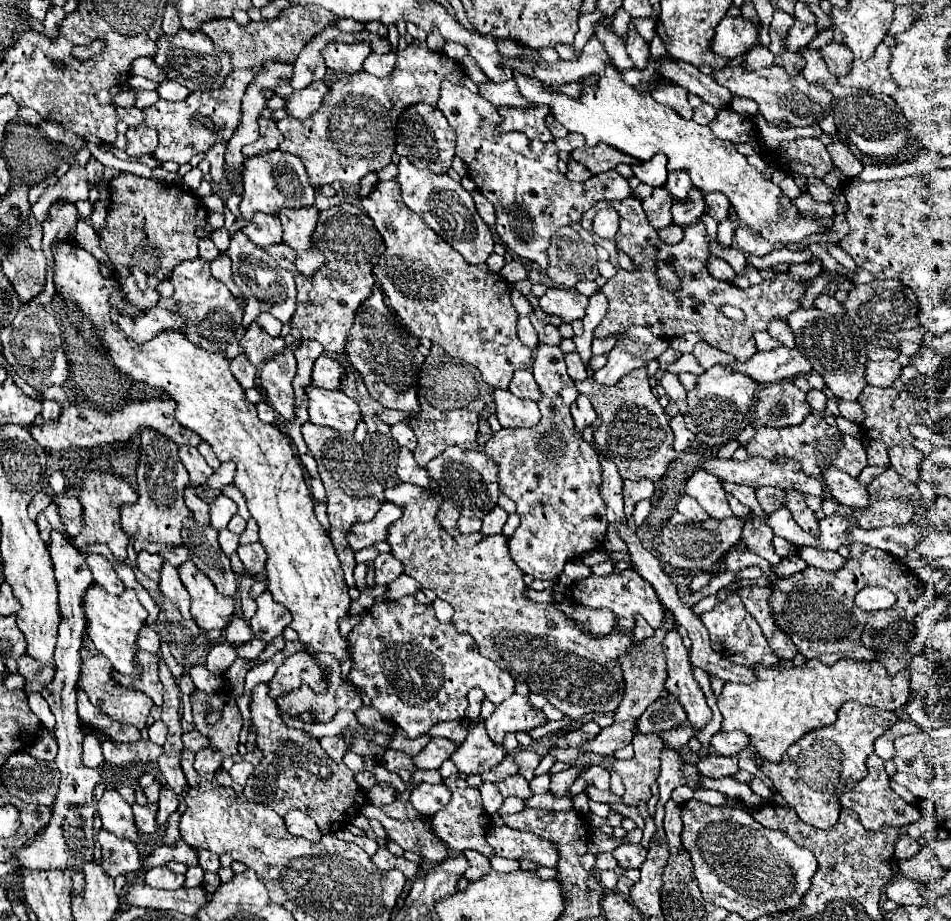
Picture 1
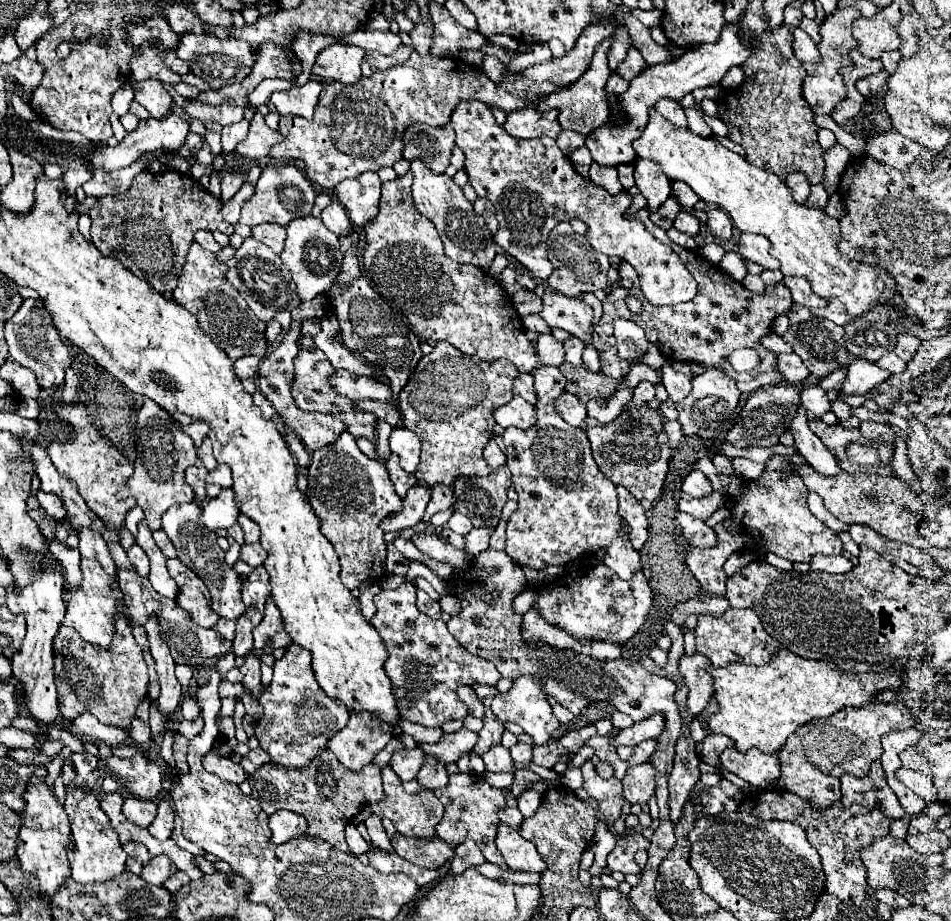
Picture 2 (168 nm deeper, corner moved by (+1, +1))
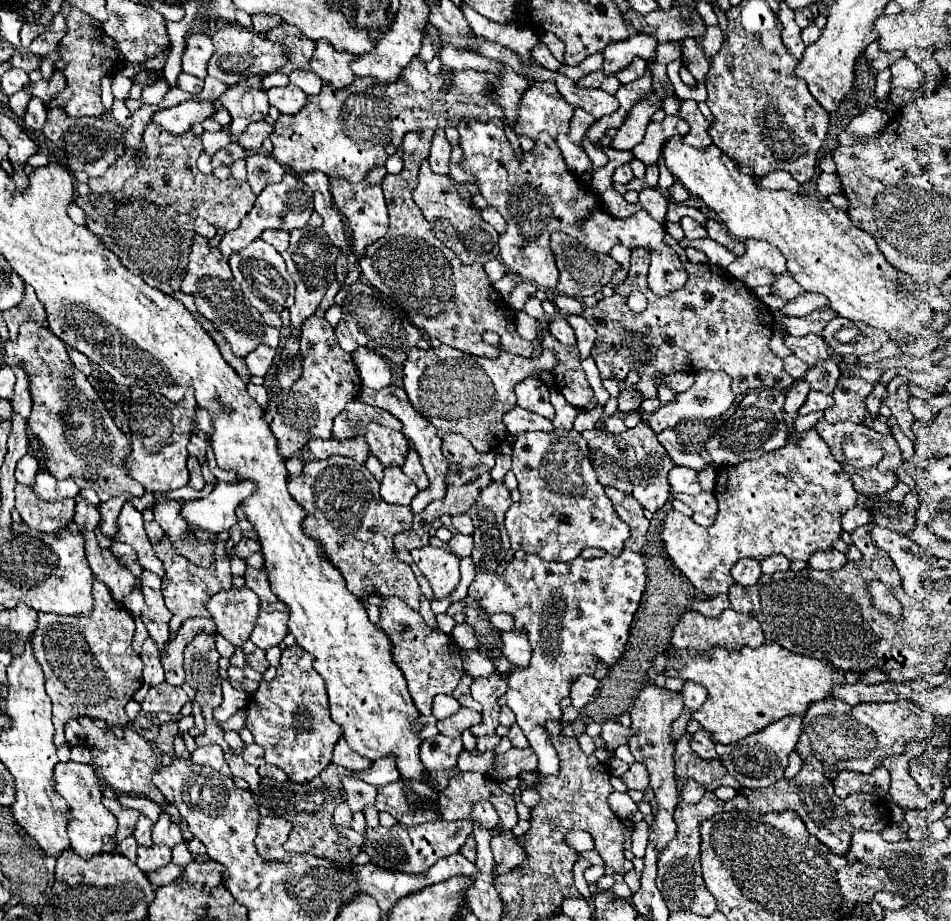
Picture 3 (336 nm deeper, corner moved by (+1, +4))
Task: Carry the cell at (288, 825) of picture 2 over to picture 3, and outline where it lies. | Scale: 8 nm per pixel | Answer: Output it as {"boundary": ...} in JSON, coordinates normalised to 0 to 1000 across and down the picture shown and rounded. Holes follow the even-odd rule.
{"boundary":[[[274,887],[268,920],[270,926],[274,926],[277,935],[295,935],[304,937],[306,928],[298,922],[298,915],[302,913],[308,896],[295,887]]]}

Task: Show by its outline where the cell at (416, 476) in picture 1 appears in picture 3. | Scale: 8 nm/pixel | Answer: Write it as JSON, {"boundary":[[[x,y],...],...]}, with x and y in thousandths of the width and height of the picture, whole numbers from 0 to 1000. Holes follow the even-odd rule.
{"boundary":[[[407,507],[399,535],[401,535],[403,544],[407,544],[407,546],[430,548],[432,542],[438,537],[438,529],[434,527],[434,522],[430,522],[430,518],[422,509]]]}

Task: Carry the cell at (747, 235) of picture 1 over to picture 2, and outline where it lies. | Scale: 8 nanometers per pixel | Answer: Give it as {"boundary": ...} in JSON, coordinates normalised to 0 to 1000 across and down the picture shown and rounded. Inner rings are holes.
{"boundary":[[[779,254],[775,267],[777,267],[777,276],[783,278],[785,282],[796,284],[807,293],[817,293],[819,291],[817,282],[809,276],[811,265],[804,256],[800,256],[800,254]]]}

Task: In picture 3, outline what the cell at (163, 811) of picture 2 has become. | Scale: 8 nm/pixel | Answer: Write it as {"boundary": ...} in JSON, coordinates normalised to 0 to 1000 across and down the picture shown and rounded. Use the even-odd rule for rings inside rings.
{"boundary":[[[169,883],[167,891],[161,896],[161,915],[163,917],[178,917],[184,920],[188,915],[192,915],[192,904],[188,900],[188,896],[184,896],[176,883]]]}

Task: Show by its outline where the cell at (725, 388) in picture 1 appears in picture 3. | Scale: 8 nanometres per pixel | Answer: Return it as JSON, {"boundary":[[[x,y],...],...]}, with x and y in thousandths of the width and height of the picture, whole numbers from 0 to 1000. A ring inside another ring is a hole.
{"boundary":[[[735,403],[735,405],[731,405],[731,416],[722,425],[714,427],[712,435],[695,440],[689,448],[685,448],[680,453],[680,459],[689,470],[695,470],[697,466],[708,464],[710,459],[714,459],[718,455],[727,455],[727,457],[752,455],[752,453],[760,451],[771,440],[771,433],[773,433],[773,427],[769,425],[769,409],[764,409],[758,403]]]}

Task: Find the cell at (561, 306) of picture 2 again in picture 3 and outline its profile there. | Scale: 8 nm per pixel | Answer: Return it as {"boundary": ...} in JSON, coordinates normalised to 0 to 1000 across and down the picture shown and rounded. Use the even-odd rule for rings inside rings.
{"boundary":[[[598,342],[596,349],[598,349],[598,353],[603,355],[605,366],[607,366],[609,390],[619,388],[619,381],[621,381],[621,377],[624,377],[624,372],[626,372],[626,357],[624,357],[611,342]]]}

